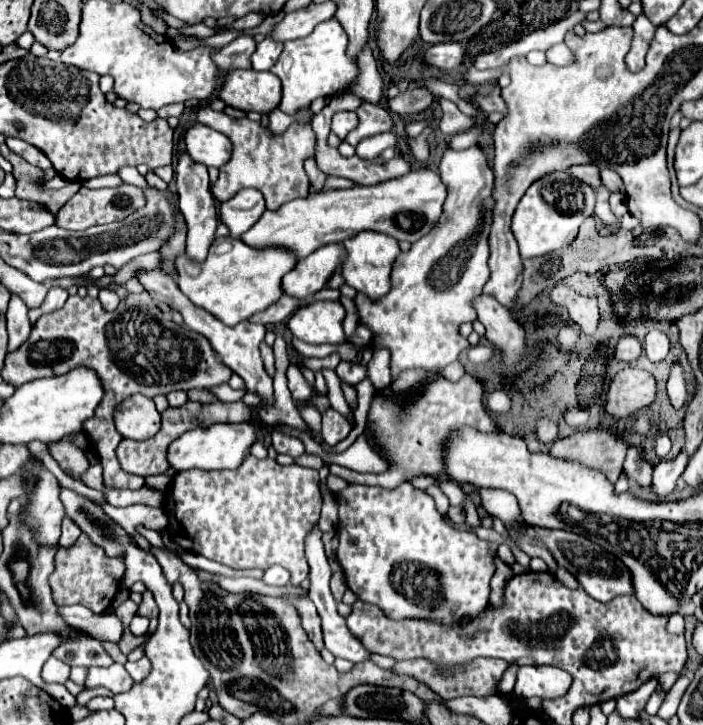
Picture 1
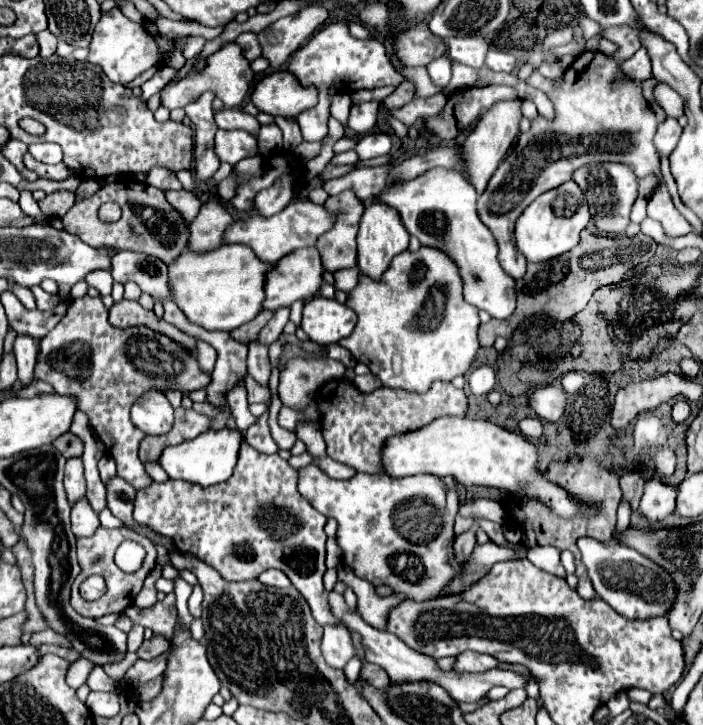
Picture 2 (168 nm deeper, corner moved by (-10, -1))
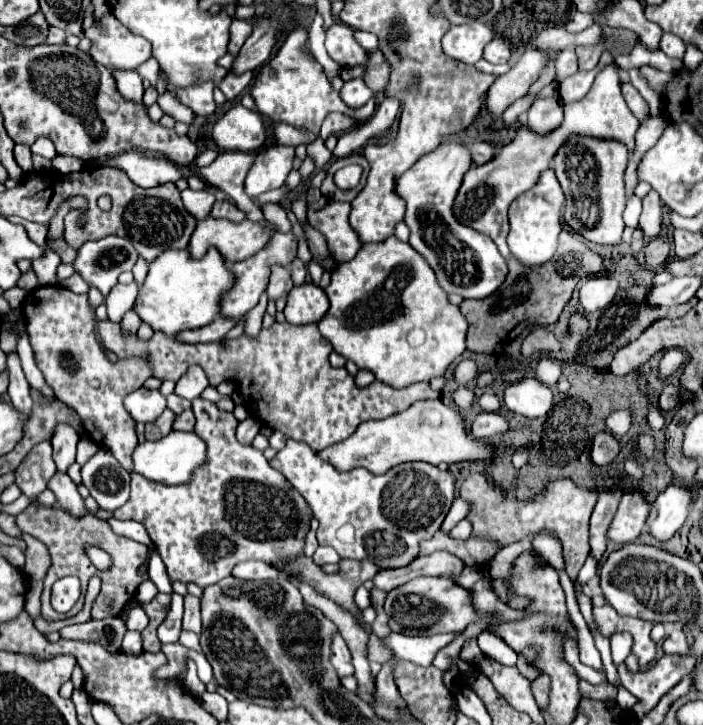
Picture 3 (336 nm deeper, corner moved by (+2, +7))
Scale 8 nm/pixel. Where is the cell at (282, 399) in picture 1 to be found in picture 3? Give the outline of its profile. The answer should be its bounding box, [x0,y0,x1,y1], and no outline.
[290,258,306,284]

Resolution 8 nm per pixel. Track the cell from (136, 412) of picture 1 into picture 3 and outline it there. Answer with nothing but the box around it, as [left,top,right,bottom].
[124,388,166,422]

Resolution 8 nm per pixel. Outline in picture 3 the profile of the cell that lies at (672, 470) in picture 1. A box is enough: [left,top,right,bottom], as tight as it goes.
[606,492,650,546]

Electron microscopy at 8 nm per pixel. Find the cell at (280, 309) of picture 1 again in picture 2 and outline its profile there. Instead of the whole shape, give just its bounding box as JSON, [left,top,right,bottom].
[230,310,274,344]

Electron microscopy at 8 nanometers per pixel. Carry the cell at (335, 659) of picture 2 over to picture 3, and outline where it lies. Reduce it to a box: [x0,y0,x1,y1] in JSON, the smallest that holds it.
[332,634,354,678]

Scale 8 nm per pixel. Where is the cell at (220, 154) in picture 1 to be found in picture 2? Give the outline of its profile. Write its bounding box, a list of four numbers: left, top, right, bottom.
[214,130,256,166]

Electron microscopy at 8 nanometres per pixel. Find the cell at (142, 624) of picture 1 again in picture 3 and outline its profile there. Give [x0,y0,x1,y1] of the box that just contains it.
[126,604,148,632]

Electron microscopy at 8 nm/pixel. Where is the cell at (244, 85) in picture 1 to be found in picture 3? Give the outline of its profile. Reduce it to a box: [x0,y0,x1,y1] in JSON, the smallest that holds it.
[252,28,374,134]

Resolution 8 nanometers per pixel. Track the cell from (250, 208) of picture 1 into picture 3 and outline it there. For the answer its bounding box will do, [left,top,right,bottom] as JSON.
[244,144,294,198]

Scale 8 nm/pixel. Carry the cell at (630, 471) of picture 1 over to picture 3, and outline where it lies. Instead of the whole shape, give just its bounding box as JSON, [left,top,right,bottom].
[590,492,622,562]

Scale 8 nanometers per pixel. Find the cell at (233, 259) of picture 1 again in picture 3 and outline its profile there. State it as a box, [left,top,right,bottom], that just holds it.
[132,248,232,336]

